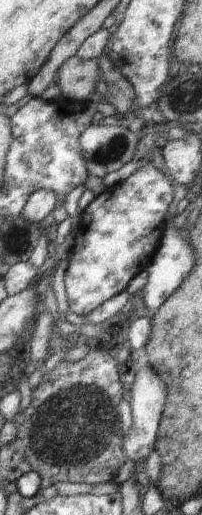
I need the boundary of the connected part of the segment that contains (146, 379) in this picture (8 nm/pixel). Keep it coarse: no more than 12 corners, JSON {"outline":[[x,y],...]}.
{"outline":[[147,363],[127,388],[133,425],[125,459],[153,450],[167,388]]}

